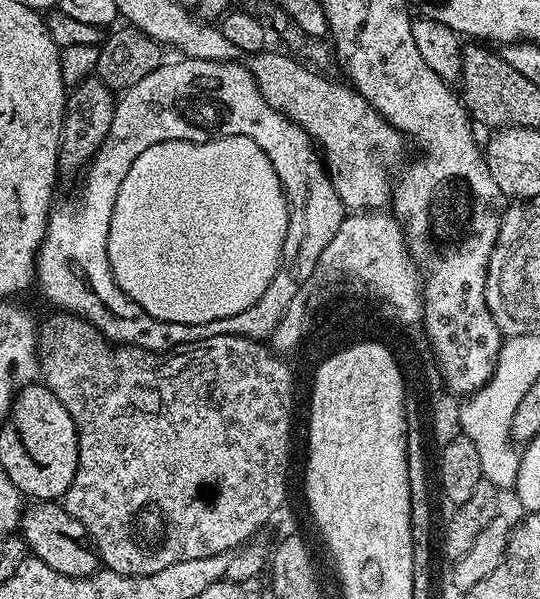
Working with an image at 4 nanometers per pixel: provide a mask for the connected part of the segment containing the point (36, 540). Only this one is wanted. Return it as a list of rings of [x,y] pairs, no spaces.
[[[39,501],[29,504],[23,510],[20,535],[37,560],[60,571],[65,577],[90,577],[99,570],[100,558],[87,535],[87,529],[59,502]]]

